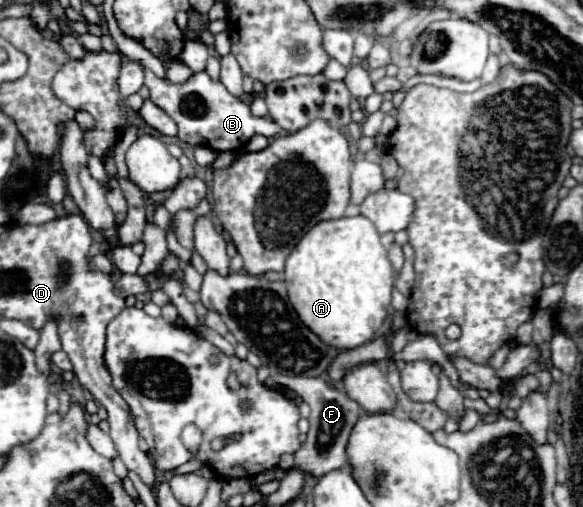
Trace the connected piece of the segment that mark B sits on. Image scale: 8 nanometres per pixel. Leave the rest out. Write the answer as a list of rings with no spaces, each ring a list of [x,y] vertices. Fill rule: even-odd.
[[[145,68],[145,86],[151,90],[149,98],[175,120],[179,128],[179,140],[189,146],[207,146],[215,152],[235,152],[243,144],[247,144],[255,134],[261,134],[265,138],[281,134],[281,128],[275,120],[253,116],[251,104],[229,94],[221,82],[213,80],[207,74],[207,70],[195,72],[183,84],[173,84],[169,78],[159,78],[149,68]]]

